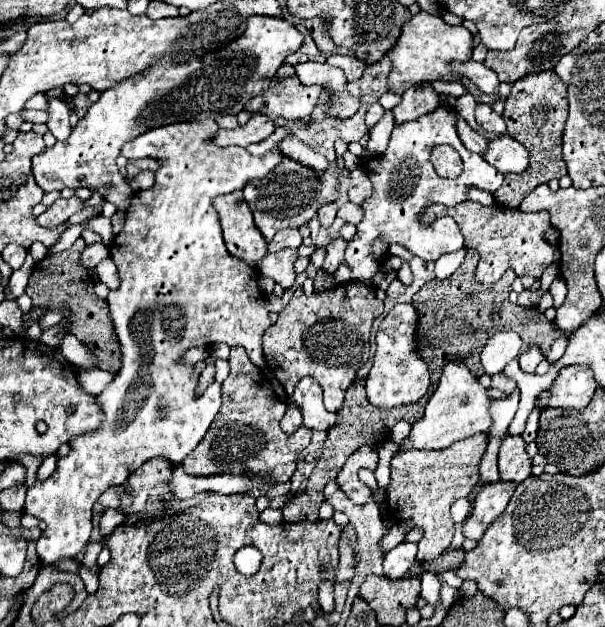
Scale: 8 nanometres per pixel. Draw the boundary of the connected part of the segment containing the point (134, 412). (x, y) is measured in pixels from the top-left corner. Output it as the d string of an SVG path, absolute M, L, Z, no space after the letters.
M213 118L203 122L179 122L143 132L141 136L125 142L121 148L125 158L155 158L159 162L159 170L155 172L155 184L149 190L135 194L135 200L127 208L121 236L109 246L119 274L119 288L109 292L107 304L115 334L121 344L123 362L115 380L97 396L105 412L103 426L93 434L69 440L69 456L57 460L57 470L45 482L35 482L35 486L27 490L25 512L47 524L41 538L37 540L37 556L45 564L75 558L77 552L89 542L91 508L109 486L123 484L133 470L157 456L179 464L205 436L222 403L221 384L218 383L218 391L214 391L214 395L195 396L197 376L193 368L175 366L175 358L181 352L193 346L225 342L229 346L243 346L249 354L249 360L257 368L265 368L261 336L271 326L271 320L265 308L263 292L259 292L259 272L227 252L221 236L219 216L213 208L213 198L241 190L247 180L265 176L277 164L277 156L251 156L239 146L221 148L213 142L217 130L219 126Z

